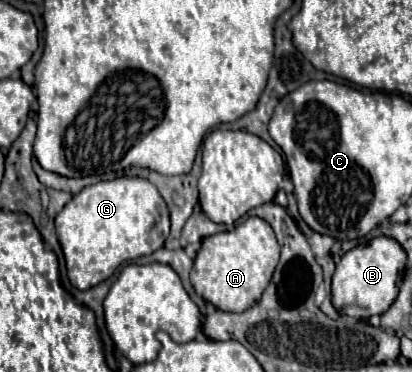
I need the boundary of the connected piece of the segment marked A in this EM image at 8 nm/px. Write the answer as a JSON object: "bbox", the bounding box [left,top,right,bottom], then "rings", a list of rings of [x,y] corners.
{"bbox":[191,216,279,312],"rings":[[[257,216],[247,218],[229,232],[207,236],[201,246],[203,248],[197,252],[195,266],[191,270],[191,284],[201,298],[225,312],[243,312],[257,302],[279,262],[275,232]]]}

